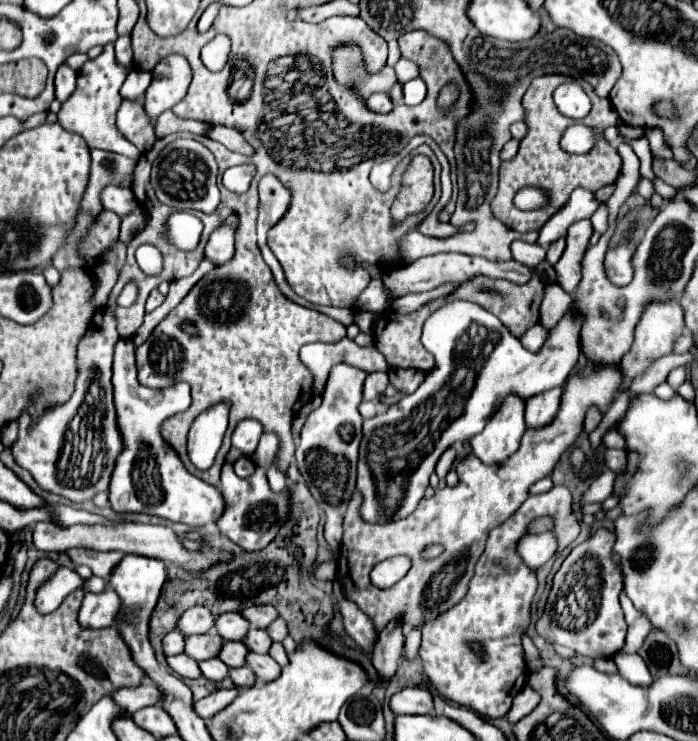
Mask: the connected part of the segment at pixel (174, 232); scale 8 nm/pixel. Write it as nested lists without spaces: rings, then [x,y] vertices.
[[[176,212],[168,220],[168,239],[180,248],[180,250],[194,250],[200,234],[202,234],[202,222],[188,212]]]

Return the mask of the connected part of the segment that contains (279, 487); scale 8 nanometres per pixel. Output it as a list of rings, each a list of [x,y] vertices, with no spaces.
[[[270,466],[266,474],[268,474],[268,482],[270,482],[272,492],[282,492],[286,488],[286,476],[276,466]]]

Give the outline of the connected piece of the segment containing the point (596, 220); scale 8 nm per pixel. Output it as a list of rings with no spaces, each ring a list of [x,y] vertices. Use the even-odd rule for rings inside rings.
[[[600,204],[600,208],[594,212],[594,216],[592,216],[592,226],[594,226],[594,230],[600,232],[600,234],[604,234],[604,232],[608,230],[608,208],[606,208],[606,204]]]

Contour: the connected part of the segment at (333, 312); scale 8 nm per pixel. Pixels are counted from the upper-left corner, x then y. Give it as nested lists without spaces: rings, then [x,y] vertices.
[[[320,308],[324,314],[328,314],[328,316],[332,316],[334,320],[338,320],[338,322],[342,322],[342,324],[352,324],[354,322],[354,312],[352,310],[346,310],[346,308]]]

